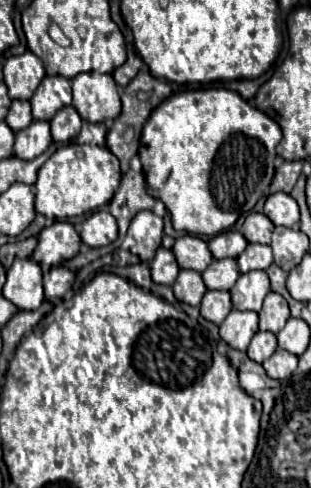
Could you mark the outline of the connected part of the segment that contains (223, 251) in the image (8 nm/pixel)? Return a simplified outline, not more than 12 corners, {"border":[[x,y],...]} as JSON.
{"border":[[223,231],[209,241],[215,259],[235,259],[247,241],[237,231]]}

